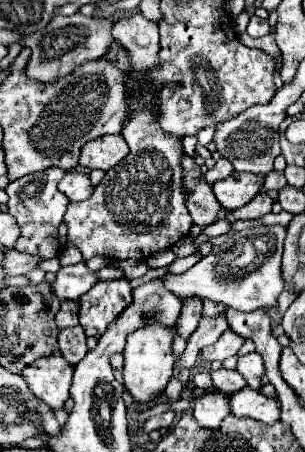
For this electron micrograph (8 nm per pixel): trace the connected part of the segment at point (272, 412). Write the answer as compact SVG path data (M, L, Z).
M243 388L229 396L231 414L239 418L253 418L265 424L279 420L279 402L265 398L259 390Z

